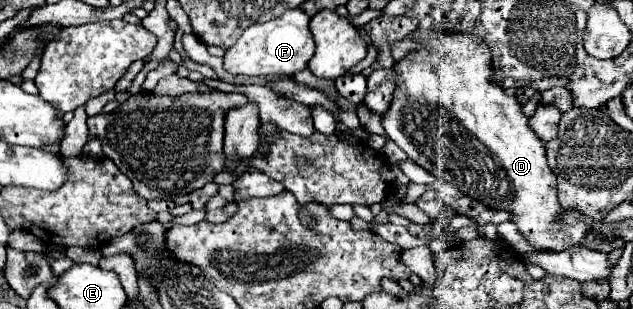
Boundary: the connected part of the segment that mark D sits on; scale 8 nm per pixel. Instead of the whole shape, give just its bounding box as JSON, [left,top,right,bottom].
[383,32,589,252]

